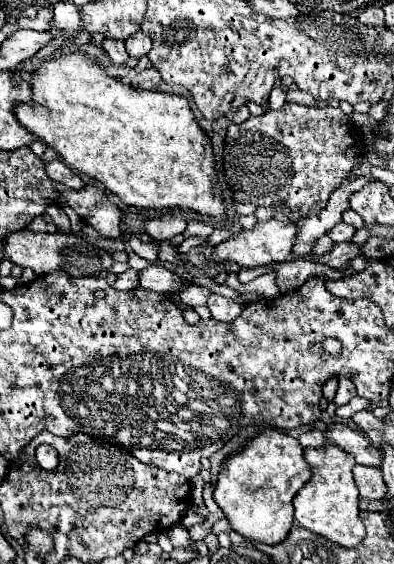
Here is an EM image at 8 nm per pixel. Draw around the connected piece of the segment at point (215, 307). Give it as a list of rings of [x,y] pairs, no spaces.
[[[211,294],[211,298],[207,298],[207,308],[219,322],[231,322],[241,314],[241,306],[235,300],[223,298],[219,294]]]

